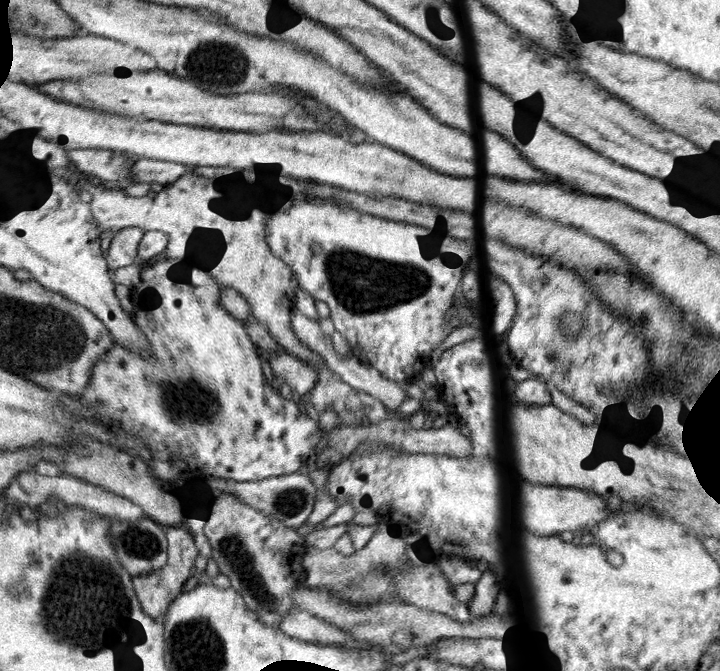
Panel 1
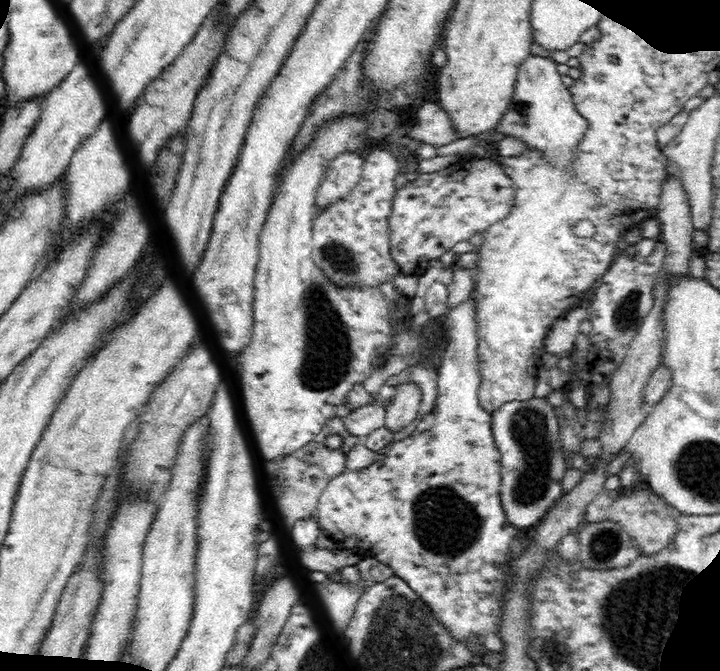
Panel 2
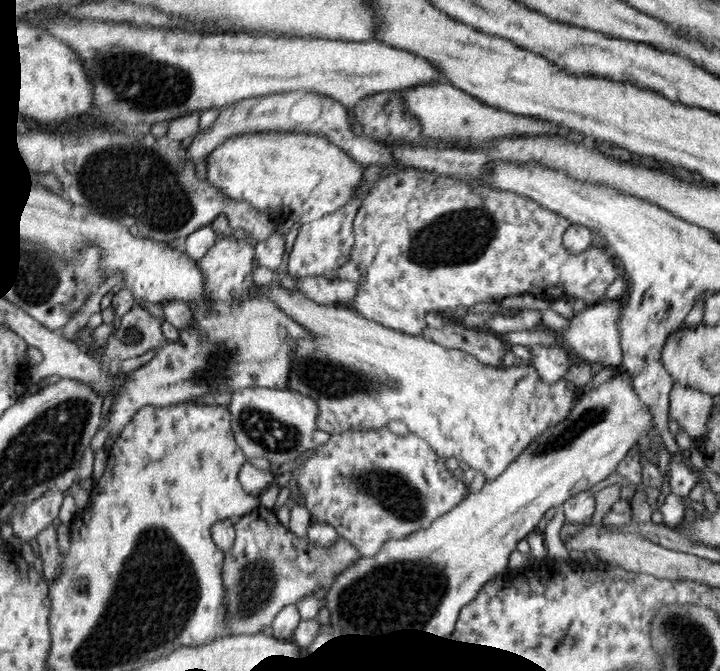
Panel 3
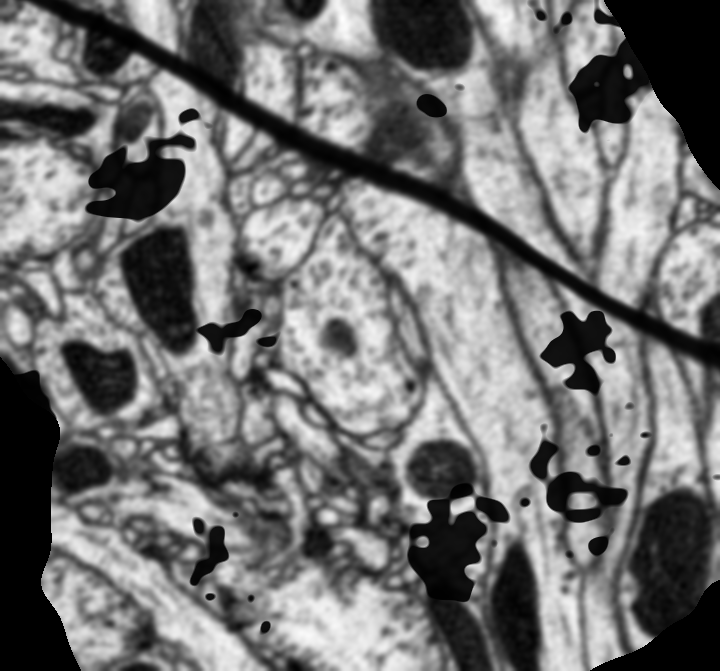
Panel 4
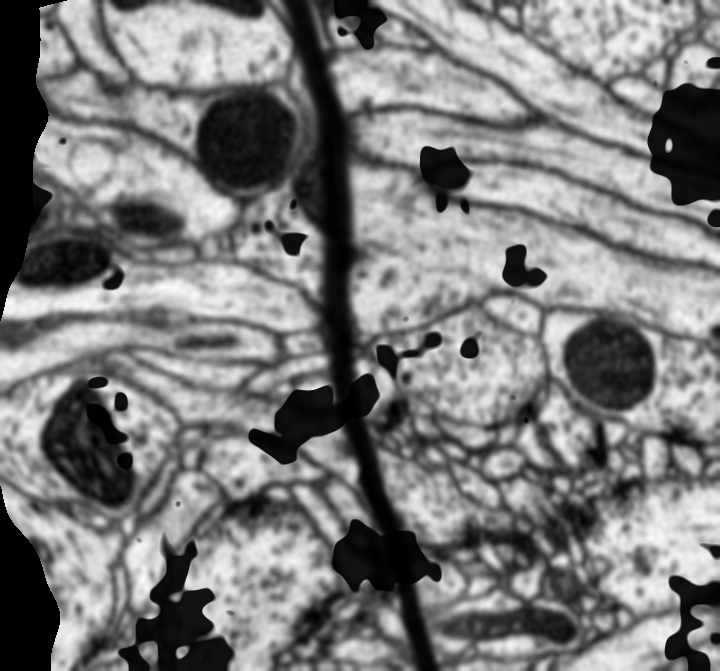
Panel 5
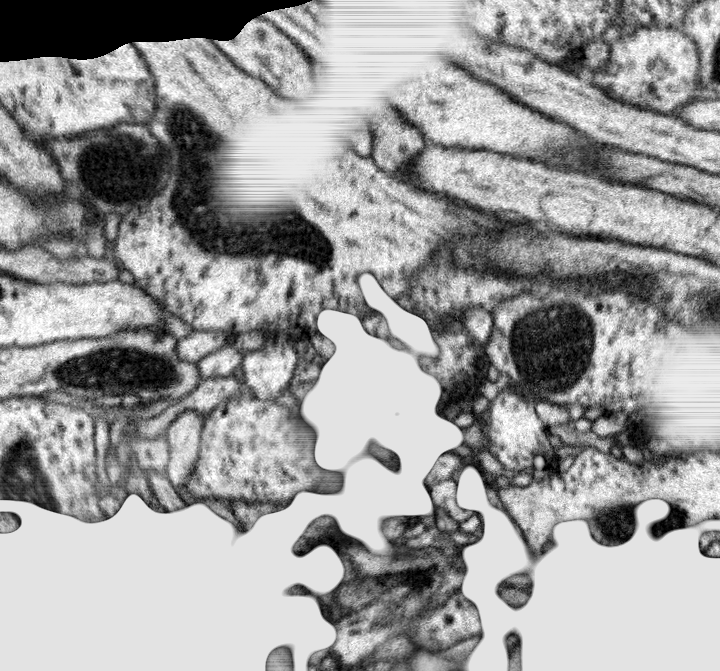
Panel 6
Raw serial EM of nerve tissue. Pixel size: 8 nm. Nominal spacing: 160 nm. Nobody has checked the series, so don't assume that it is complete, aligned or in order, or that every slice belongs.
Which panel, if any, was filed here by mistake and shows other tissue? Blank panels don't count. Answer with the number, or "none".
none

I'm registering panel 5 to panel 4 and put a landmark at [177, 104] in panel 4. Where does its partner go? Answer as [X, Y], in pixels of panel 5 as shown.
[236, 422]

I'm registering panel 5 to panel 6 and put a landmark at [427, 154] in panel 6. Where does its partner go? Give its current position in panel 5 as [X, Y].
[494, 164]

